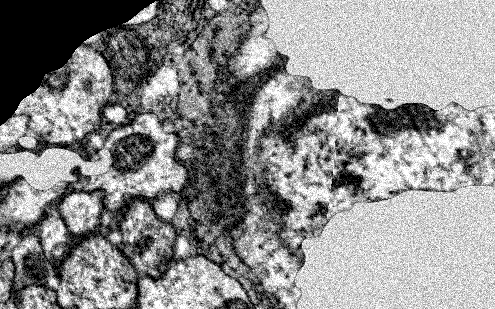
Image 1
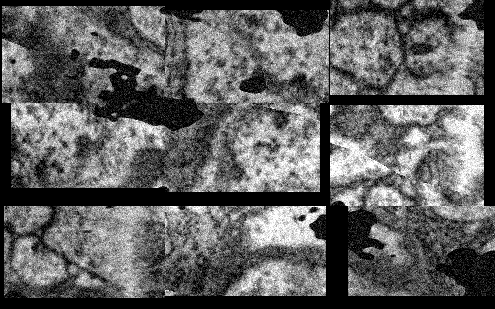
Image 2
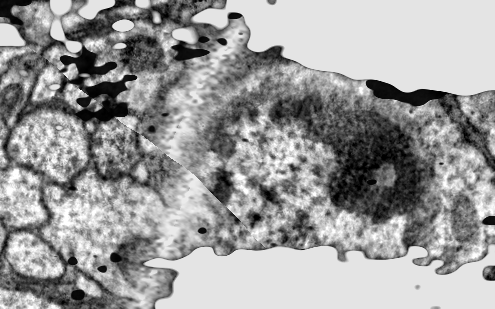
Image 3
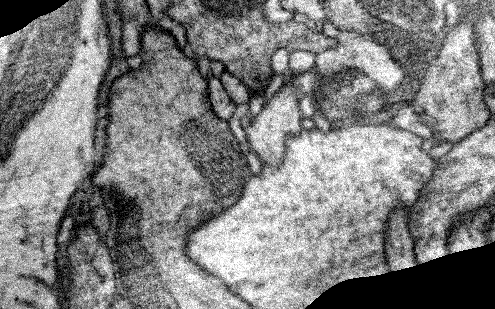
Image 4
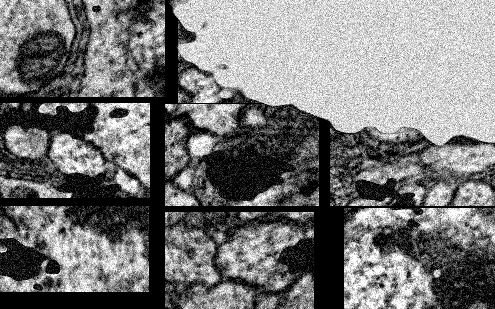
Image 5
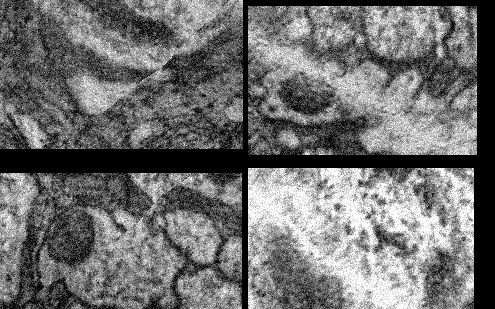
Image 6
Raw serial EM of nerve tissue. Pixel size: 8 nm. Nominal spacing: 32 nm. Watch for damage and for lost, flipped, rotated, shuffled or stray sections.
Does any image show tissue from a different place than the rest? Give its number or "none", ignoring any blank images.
4

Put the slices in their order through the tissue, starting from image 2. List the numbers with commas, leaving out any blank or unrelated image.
2, 1, 6, 5, 3

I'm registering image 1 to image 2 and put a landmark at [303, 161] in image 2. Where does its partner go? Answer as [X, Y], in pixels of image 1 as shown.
[341, 136]

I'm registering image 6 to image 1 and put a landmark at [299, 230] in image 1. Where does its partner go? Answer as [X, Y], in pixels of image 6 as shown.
[433, 246]

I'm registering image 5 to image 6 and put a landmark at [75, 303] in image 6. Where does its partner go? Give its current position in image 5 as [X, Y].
[186, 187]

